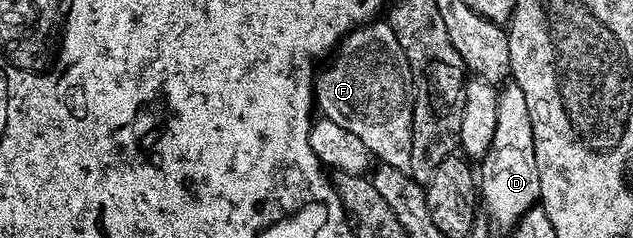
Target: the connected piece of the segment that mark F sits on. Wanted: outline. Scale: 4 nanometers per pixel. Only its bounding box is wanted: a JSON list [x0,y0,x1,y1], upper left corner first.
[315,19,415,173]

